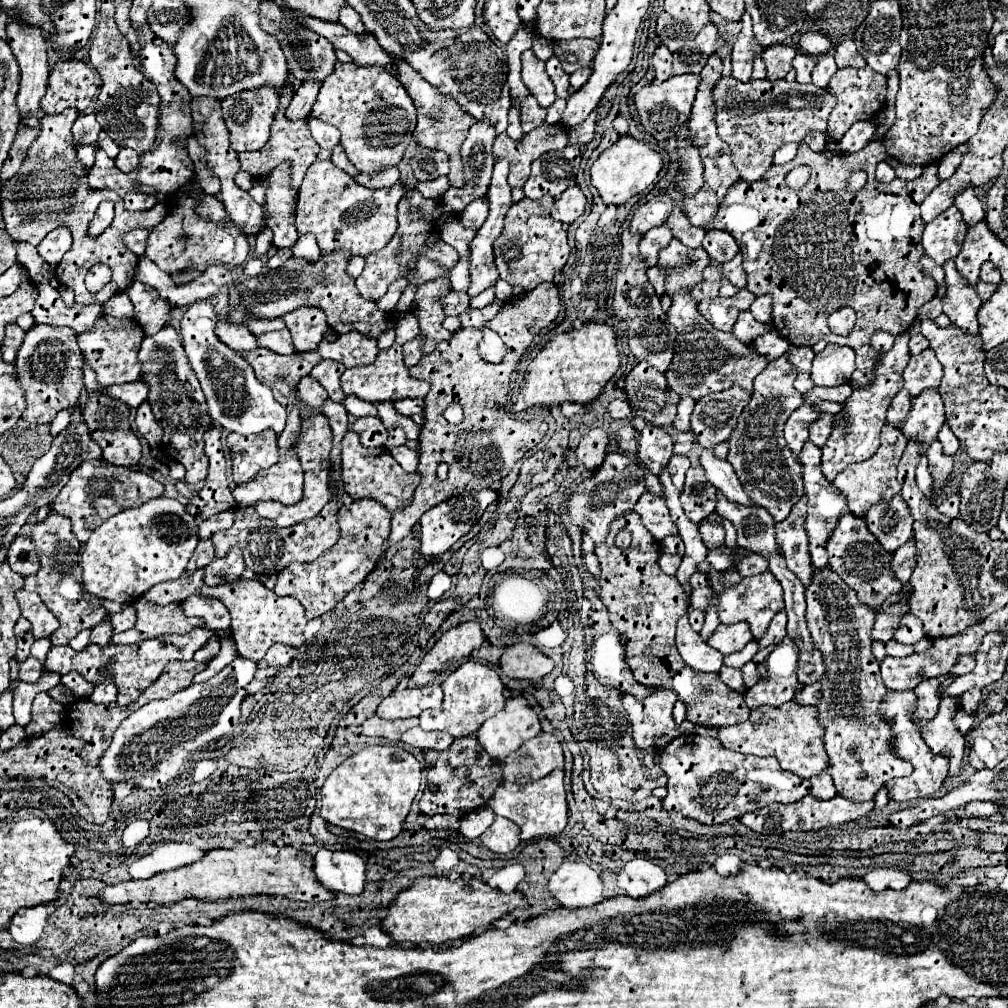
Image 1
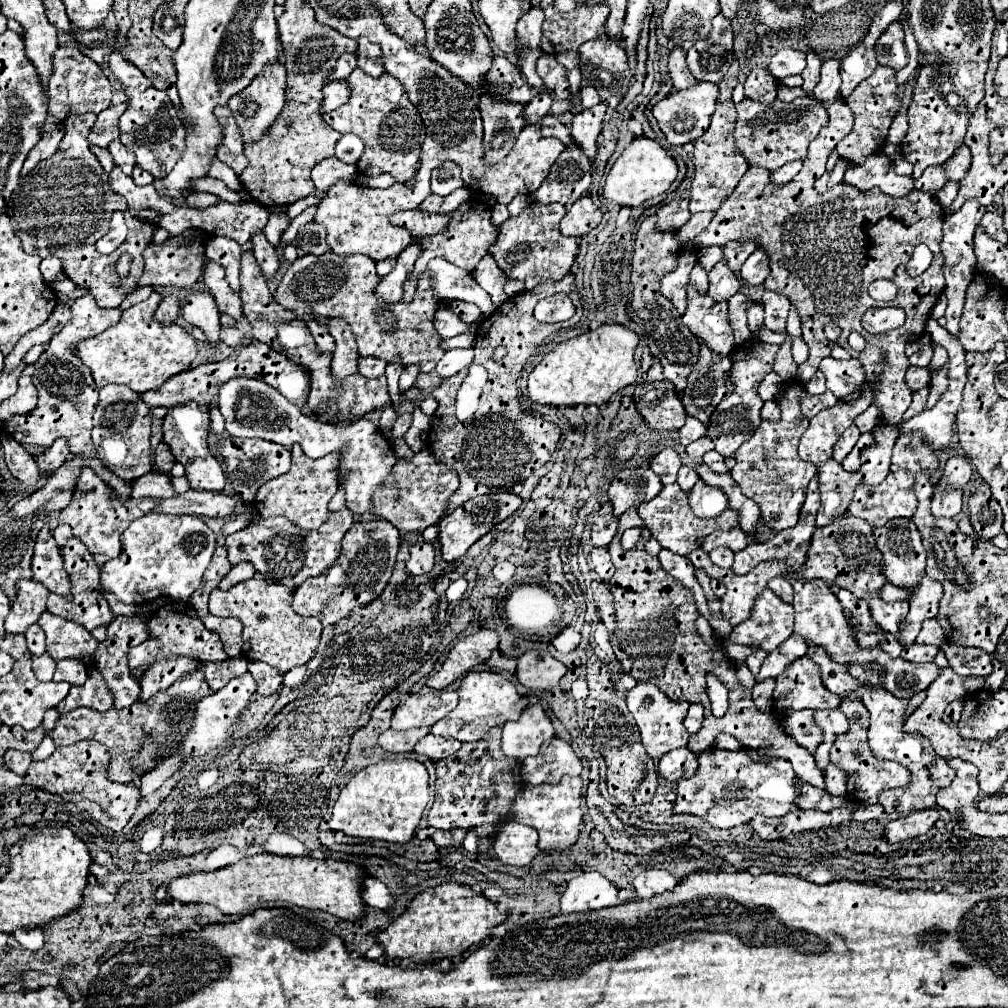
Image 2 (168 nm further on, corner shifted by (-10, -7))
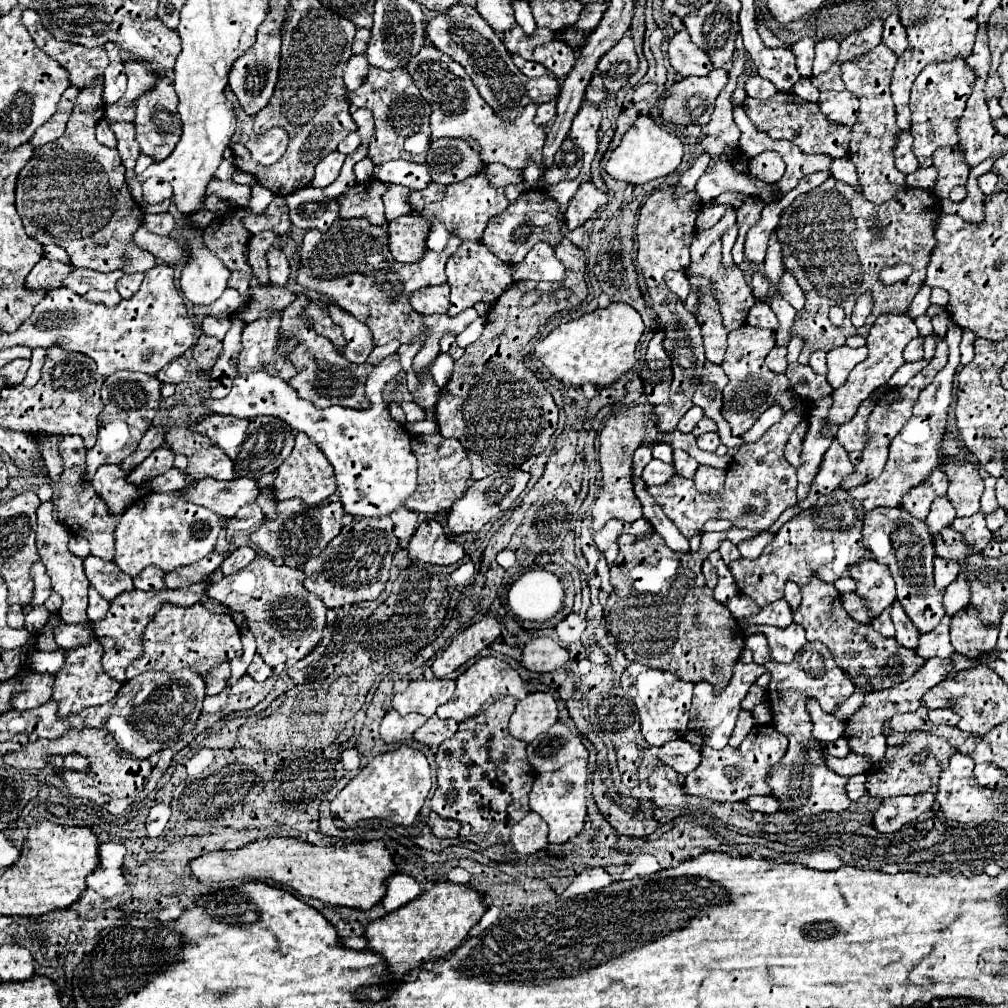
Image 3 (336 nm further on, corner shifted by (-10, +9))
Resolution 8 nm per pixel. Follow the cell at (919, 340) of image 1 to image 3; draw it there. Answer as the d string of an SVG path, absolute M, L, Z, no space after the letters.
M914 338L906 348L904 348L904 360L906 362L918 362L924 358L924 352L922 352L922 338Z

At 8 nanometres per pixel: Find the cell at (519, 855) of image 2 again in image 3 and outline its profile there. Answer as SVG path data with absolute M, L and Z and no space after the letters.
M530 812L512 828L512 844L520 854L544 850L548 846L548 824L536 812Z

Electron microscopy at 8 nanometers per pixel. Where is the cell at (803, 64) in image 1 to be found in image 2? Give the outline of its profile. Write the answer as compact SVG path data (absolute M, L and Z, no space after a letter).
M808 52L808 66L804 68L802 72L802 78L804 78L804 84L802 84L802 90L806 94L810 94L814 90L814 86L820 82L820 68L822 68L822 60L818 54L814 52Z

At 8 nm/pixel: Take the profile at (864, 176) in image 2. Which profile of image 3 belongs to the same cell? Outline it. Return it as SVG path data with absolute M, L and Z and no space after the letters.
M934 166L920 168L920 170L912 172L912 174L908 174L906 180L908 180L908 186L914 186L914 188L930 188L932 190L934 184L936 184L936 180L938 180L938 170Z

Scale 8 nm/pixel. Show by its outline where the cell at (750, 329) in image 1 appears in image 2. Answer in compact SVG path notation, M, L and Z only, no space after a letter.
M754 304L750 310L748 310L748 328L750 332L758 332L758 328L762 326L762 318L764 318L764 310L760 304Z

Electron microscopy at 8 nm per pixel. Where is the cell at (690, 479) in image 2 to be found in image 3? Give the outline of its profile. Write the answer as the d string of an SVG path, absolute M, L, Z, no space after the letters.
M674 450L674 462L672 464L676 468L676 474L680 474L684 478L692 478L696 468L698 468L698 462L690 454L686 454L684 450Z

